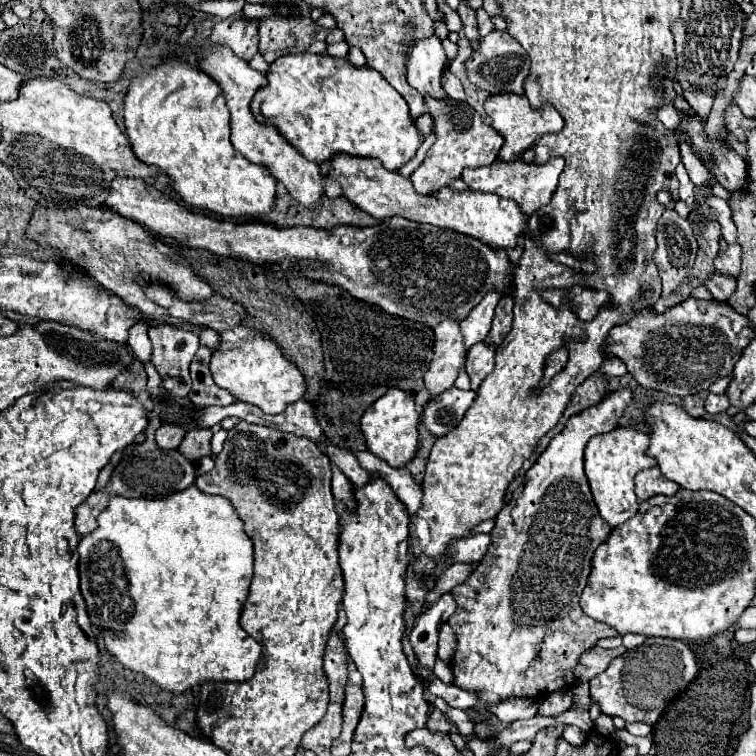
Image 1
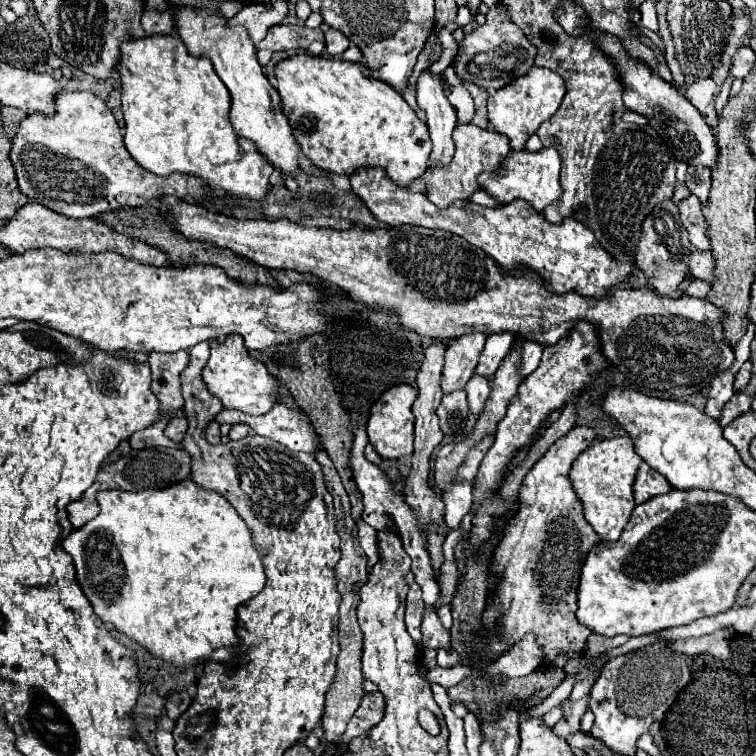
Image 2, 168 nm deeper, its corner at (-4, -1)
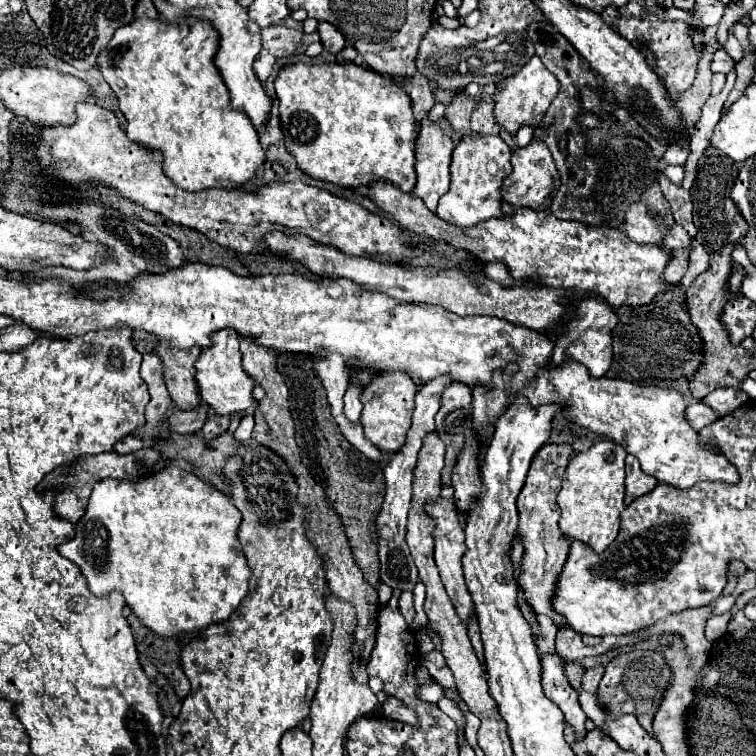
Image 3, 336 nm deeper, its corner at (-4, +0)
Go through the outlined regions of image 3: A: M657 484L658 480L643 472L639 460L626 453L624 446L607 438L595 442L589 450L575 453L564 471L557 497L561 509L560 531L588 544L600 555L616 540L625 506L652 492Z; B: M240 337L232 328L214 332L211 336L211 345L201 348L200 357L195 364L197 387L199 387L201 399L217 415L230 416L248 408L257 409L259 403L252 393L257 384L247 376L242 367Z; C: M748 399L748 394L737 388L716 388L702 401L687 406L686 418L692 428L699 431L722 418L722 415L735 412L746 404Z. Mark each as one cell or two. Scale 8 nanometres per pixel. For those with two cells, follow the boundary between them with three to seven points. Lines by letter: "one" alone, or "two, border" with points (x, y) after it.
A: two, border (628, 454), (624, 461), (625, 491), (623, 500), (626, 504)
B: one
C: two, border (702, 401), (705, 401), (721, 415)

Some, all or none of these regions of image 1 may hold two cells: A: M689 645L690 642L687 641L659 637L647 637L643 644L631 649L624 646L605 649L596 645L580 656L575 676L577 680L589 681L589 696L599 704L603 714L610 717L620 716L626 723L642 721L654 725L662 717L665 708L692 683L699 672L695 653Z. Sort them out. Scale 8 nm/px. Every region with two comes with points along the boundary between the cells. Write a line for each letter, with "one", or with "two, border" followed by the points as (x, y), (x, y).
A: two, border (626, 648), (603, 670), (588, 680)

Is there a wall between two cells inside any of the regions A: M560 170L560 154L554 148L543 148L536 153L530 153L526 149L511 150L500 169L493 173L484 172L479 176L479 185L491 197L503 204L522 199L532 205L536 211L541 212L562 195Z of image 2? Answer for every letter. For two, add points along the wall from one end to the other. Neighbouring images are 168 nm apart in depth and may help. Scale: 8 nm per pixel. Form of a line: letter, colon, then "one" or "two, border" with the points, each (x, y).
A: one

